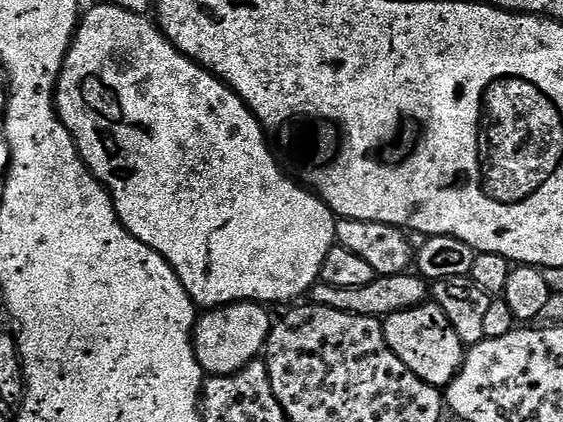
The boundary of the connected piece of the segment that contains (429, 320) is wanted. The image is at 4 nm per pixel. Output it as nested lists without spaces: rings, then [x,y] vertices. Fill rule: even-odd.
[[[427,302],[412,310],[385,317],[382,329],[396,358],[400,358],[400,362],[404,362],[404,366],[408,366],[412,374],[416,374],[433,388],[445,389],[446,385],[458,377],[464,359],[464,346],[456,330],[452,330],[452,322],[444,318],[444,310],[440,310],[437,304]]]

